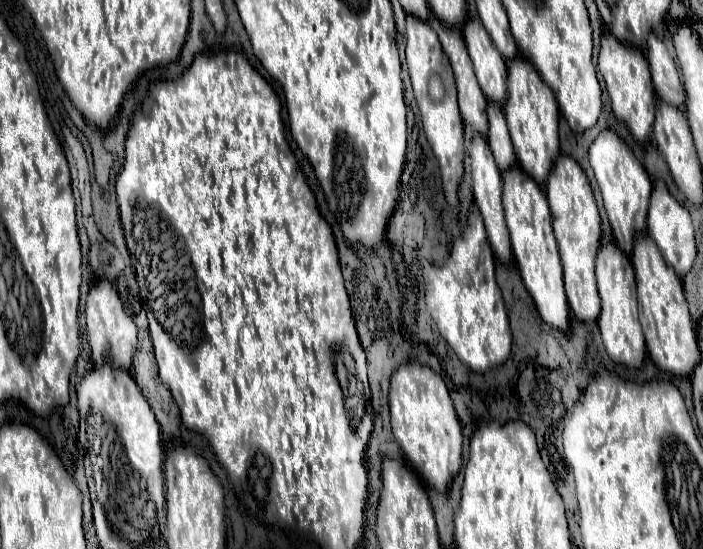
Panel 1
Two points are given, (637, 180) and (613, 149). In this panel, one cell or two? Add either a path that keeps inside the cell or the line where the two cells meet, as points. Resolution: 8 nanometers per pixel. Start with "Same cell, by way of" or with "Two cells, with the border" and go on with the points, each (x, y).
Same cell, by way of (627, 162)

